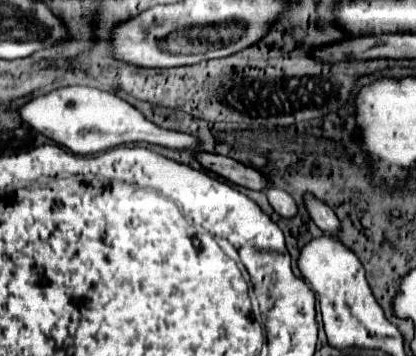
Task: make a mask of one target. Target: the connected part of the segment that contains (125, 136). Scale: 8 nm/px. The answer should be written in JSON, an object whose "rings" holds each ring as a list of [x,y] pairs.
{"rings":[[[60,87],[28,101],[16,111],[30,127],[78,155],[92,155],[134,141],[154,143],[172,149],[192,149],[196,145],[196,139],[192,135],[160,129],[154,123],[146,121],[144,115],[124,99],[94,87]]]}

